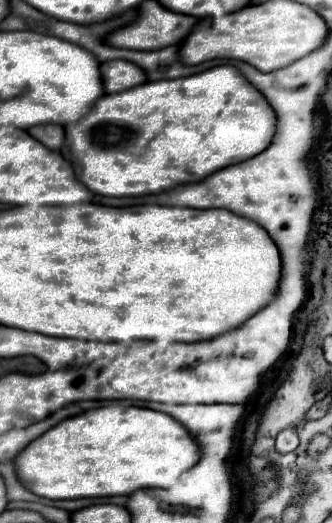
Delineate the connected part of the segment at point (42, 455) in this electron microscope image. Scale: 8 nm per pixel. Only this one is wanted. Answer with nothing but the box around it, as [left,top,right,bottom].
[16,407,200,499]

